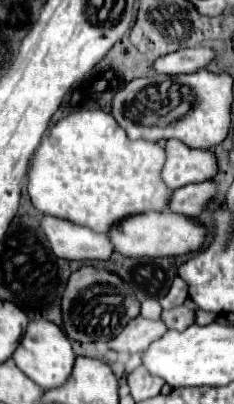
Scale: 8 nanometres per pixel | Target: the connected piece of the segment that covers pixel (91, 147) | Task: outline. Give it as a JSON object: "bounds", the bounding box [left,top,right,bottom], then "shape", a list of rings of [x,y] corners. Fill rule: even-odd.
{"bounds":[28,109,168,233],"shape":[[[76,109],[70,115],[58,119],[50,131],[42,137],[38,149],[28,167],[28,195],[32,205],[46,213],[74,221],[92,231],[106,233],[110,225],[120,219],[146,211],[162,211],[168,203],[168,187],[160,179],[160,167],[164,163],[164,147],[152,141],[132,141],[126,131],[102,109]]]}

